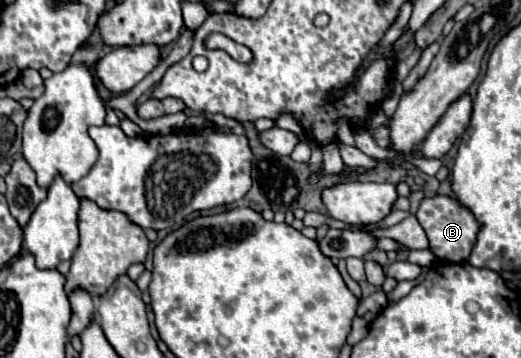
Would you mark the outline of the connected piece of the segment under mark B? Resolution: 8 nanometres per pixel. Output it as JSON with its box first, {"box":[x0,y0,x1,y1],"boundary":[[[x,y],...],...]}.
{"box":[416,196,478,262],"boundary":[[[434,196],[426,198],[420,202],[420,208],[416,210],[416,218],[422,224],[428,240],[430,240],[430,250],[444,262],[466,262],[474,242],[476,242],[476,232],[478,232],[478,222],[470,214],[470,210],[462,208],[454,198],[446,196]]]}

